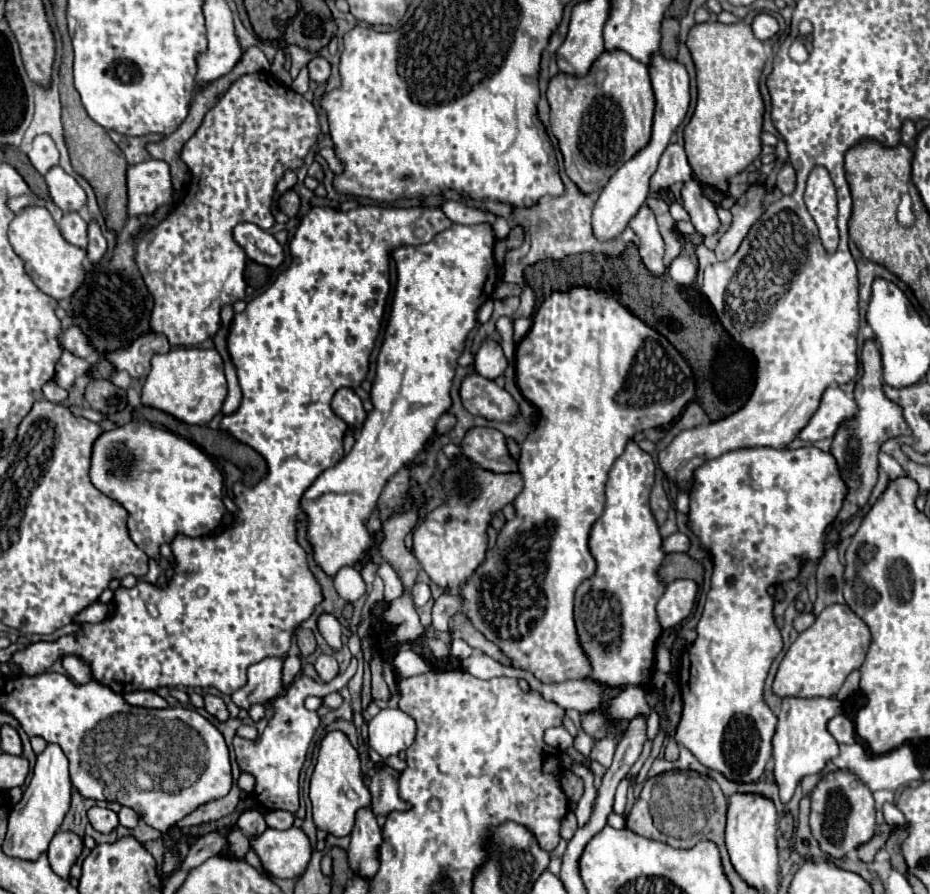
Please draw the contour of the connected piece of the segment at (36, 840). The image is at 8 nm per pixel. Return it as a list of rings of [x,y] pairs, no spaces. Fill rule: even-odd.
[[[47,744],[47,748],[37,754],[37,764],[33,770],[33,778],[23,794],[23,800],[17,802],[9,814],[9,828],[3,850],[7,856],[23,858],[23,860],[37,860],[43,854],[59,830],[65,814],[71,806],[71,778],[69,778],[69,760],[63,754],[61,746]]]

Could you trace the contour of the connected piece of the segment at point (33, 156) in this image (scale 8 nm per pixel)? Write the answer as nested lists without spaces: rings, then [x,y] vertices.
[[[41,134],[33,140],[31,144],[31,150],[29,150],[29,160],[31,164],[41,172],[45,174],[49,168],[57,166],[59,164],[59,152],[55,148],[55,142],[47,136],[47,134]]]

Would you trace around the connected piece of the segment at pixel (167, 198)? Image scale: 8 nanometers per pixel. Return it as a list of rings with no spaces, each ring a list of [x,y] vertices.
[[[153,158],[127,168],[127,188],[129,188],[127,204],[129,218],[149,216],[159,206],[169,204],[175,196],[169,164]]]

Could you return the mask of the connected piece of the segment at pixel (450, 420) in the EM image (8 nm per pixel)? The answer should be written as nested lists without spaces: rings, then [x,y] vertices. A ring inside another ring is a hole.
[[[447,412],[447,414],[443,414],[443,416],[437,420],[437,424],[435,424],[435,434],[437,434],[437,436],[447,434],[453,426],[455,426],[455,416]]]

